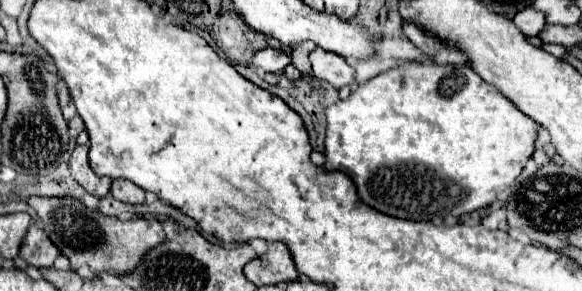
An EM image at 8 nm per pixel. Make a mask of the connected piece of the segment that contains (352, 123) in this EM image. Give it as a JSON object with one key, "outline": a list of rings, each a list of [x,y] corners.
{"outline":[[[410,64],[406,68],[390,68],[390,70],[374,76],[366,84],[358,86],[358,90],[352,92],[348,96],[348,100],[338,100],[336,104],[328,106],[326,118],[328,118],[328,126],[326,126],[324,170],[346,172],[354,180],[354,184],[358,188],[358,196],[364,204],[368,204],[388,216],[406,218],[406,220],[436,220],[436,218],[444,218],[448,214],[462,216],[462,214],[490,206],[496,200],[496,196],[518,178],[520,170],[530,160],[530,156],[534,152],[534,140],[536,140],[536,128],[538,128],[538,124],[532,118],[522,114],[494,86],[486,84],[470,66],[438,66],[438,64]]]}

